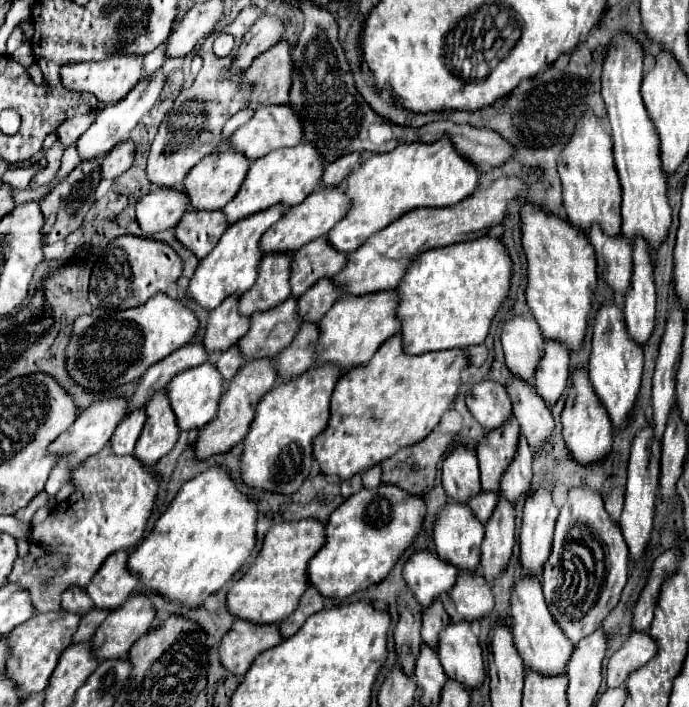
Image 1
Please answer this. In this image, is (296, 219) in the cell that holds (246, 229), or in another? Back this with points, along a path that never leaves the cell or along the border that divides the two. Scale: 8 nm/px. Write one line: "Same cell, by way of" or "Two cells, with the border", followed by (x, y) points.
Two cells, with the border (263, 256), (262, 250), (259, 248), (260, 239), (274, 223), (280, 220), (286, 209)

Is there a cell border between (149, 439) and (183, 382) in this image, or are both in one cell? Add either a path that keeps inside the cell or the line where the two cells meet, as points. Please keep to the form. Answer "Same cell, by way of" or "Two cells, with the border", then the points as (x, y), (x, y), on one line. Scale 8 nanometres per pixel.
Two cells, with the border (163, 390), (163, 392), (166, 392), (167, 402), (170, 402), (171, 412), (174, 412), (176, 425), (178, 425), (178, 429), (180, 429), (181, 432)

